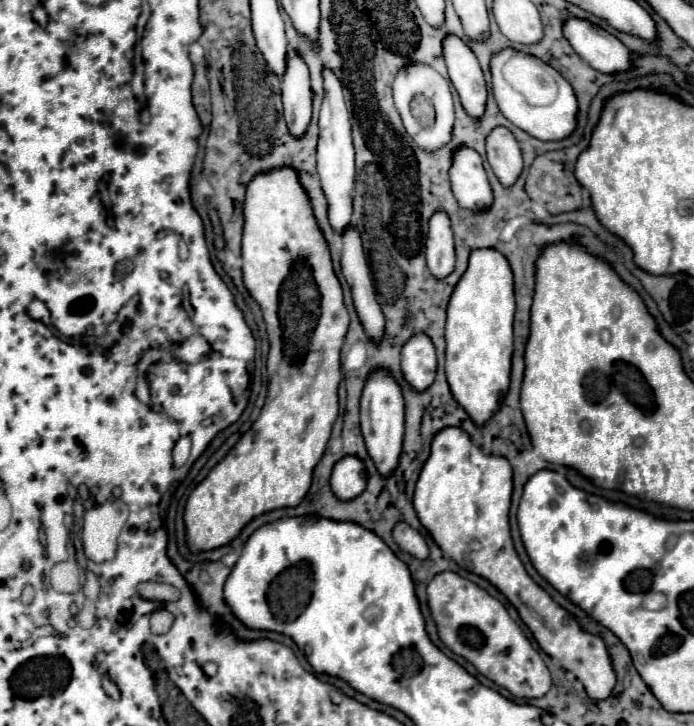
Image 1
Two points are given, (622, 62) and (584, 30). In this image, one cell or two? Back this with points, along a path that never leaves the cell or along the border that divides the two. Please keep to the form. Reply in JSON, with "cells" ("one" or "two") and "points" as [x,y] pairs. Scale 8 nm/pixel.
{"cells":"one","points":[[604,47]]}

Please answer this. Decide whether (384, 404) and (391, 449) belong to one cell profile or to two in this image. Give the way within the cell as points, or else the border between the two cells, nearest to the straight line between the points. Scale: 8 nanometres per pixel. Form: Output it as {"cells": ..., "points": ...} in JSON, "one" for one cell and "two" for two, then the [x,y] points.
{"cells":"one","points":[[387,448]]}

